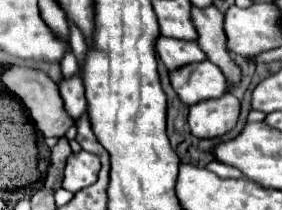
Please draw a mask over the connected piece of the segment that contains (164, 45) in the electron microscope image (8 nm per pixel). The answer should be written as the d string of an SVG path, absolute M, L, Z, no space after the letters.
M158 37L156 49L160 53L160 59L168 67L168 71L176 71L188 63L204 61L204 53L196 47L196 43L184 43L180 39Z

